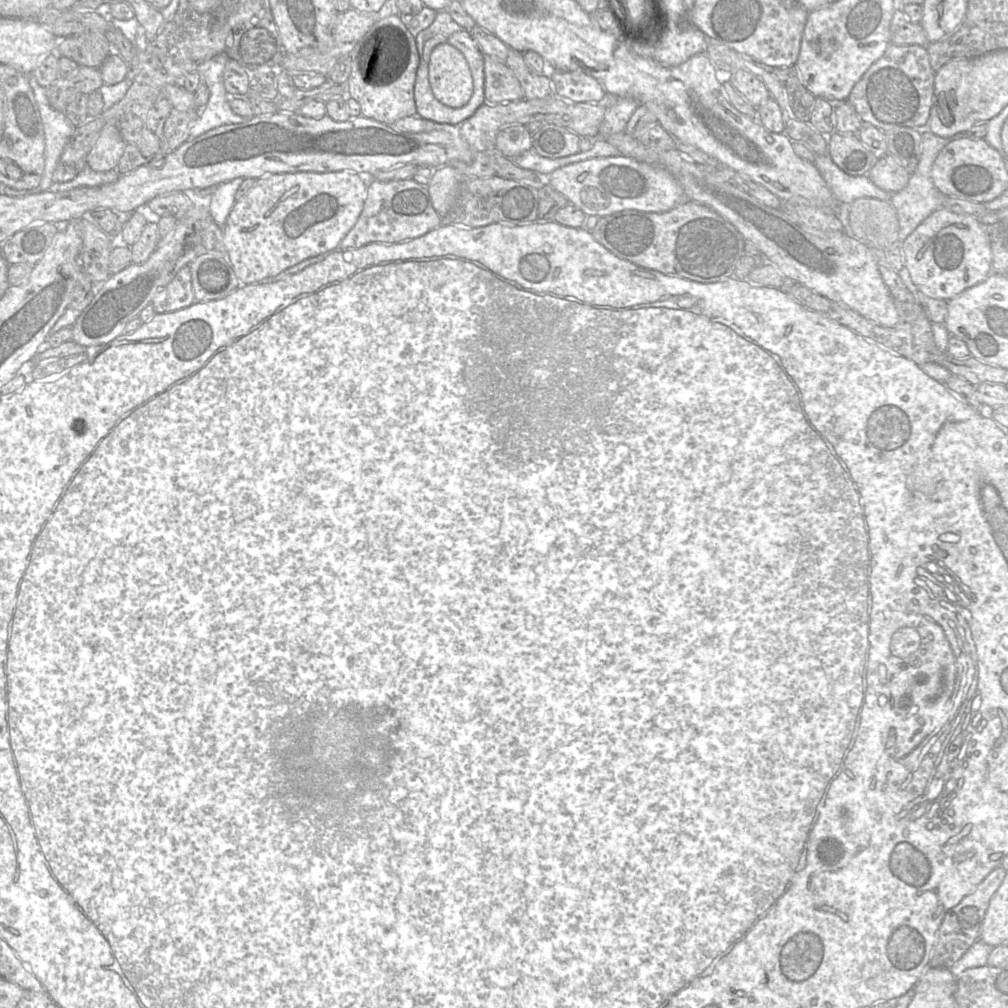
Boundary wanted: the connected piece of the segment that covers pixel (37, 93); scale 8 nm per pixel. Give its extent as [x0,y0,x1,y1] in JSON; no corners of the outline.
[2,75,75,197]

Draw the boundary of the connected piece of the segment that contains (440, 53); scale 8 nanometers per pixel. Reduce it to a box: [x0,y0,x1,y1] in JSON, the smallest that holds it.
[429,42,474,108]

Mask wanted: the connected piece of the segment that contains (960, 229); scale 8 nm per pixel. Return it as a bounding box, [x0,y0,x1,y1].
[899,208,992,300]

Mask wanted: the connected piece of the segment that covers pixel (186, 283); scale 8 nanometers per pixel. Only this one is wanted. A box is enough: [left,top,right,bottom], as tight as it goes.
[153,266,196,313]

